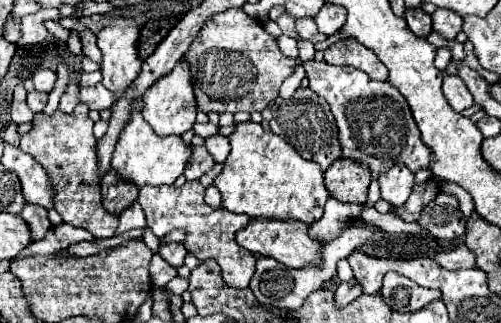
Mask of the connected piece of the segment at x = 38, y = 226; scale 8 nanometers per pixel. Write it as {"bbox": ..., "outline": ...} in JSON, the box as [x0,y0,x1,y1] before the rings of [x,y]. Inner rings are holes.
{"bbox":[20,204,52,240],"outline":[[[26,204],[24,210],[20,212],[20,216],[30,224],[30,232],[34,232],[34,240],[44,238],[44,234],[52,228],[52,224],[48,220],[48,212],[34,204]]]}

